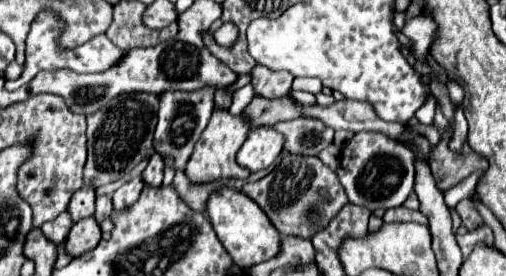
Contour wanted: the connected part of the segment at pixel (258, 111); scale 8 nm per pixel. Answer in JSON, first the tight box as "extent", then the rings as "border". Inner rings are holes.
{"extent":[244,93,302,127],"border":[[[292,93],[274,99],[256,95],[250,101],[250,105],[244,109],[244,113],[250,117],[252,127],[260,127],[260,125],[276,125],[280,121],[302,117],[302,107],[292,97]]]}

